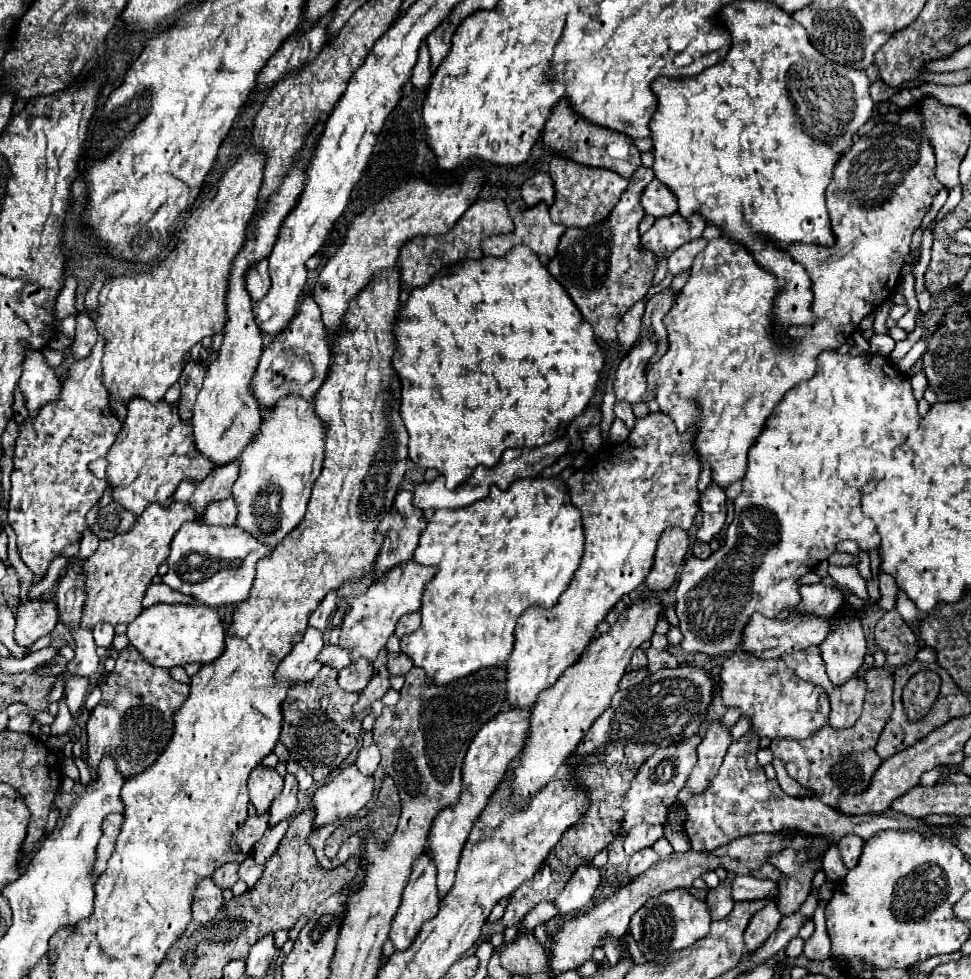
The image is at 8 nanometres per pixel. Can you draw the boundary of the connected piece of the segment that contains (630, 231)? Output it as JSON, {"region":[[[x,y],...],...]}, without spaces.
{"region":[[[648,167],[636,169],[626,193],[620,197],[610,215],[586,229],[568,227],[560,239],[556,257],[548,263],[548,271],[568,291],[584,315],[584,321],[592,325],[594,337],[604,343],[612,343],[616,339],[616,325],[622,315],[652,287],[656,259],[648,249],[640,249],[638,225],[644,219],[640,195],[654,177],[654,171]]]}

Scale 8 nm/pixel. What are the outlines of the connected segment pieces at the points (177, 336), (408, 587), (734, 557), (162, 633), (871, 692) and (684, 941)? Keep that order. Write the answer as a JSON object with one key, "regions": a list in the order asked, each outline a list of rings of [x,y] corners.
{"regions":[[[[248,147],[242,151],[238,161],[228,169],[226,175],[210,189],[206,199],[200,203],[196,211],[184,221],[180,229],[180,239],[176,249],[168,255],[168,259],[158,265],[132,275],[112,277],[104,283],[100,291],[100,305],[96,313],[96,329],[106,337],[104,347],[104,385],[112,397],[132,399],[144,397],[148,401],[160,401],[170,389],[180,373],[184,355],[200,343],[204,337],[212,337],[220,333],[226,317],[226,287],[228,287],[228,271],[232,267],[232,259],[242,249],[246,239],[246,225],[256,213],[258,207],[258,191],[264,169],[264,153],[256,147]]],[[[410,559],[408,563],[400,563],[400,565],[392,567],[390,571],[382,573],[368,587],[368,591],[364,595],[350,601],[350,605],[348,605],[350,609],[346,611],[342,625],[340,625],[340,629],[342,629],[340,645],[352,651],[352,661],[356,661],[356,657],[368,657],[370,661],[376,659],[378,651],[386,645],[388,637],[394,633],[396,621],[402,615],[420,609],[420,597],[424,593],[424,587],[436,573],[438,571],[434,567],[424,567]]],[[[824,351],[818,357],[818,367],[816,367],[816,375],[804,383],[800,383],[800,393],[790,393],[784,395],[779,404],[774,408],[770,419],[766,421],[766,427],[762,431],[762,435],[756,439],[756,443],[750,447],[748,453],[748,467],[746,467],[746,475],[744,475],[744,489],[742,493],[734,499],[734,521],[730,523],[728,531],[726,531],[726,543],[714,551],[708,559],[696,559],[694,555],[686,559],[682,573],[678,577],[678,587],[676,587],[676,615],[680,619],[680,631],[684,635],[680,647],[688,653],[706,653],[706,655],[728,655],[728,653],[736,653],[740,651],[740,643],[742,643],[742,631],[746,627],[746,623],[750,621],[752,613],[762,613],[768,617],[776,617],[782,611],[794,611],[798,607],[798,603],[802,601],[798,589],[800,589],[800,577],[806,575],[812,567],[816,567],[818,563],[826,561],[834,551],[836,545],[844,539],[852,539],[856,541],[862,551],[870,551],[874,547],[880,545],[880,535],[876,531],[876,525],[870,523],[862,509],[860,509],[860,489],[870,481],[876,479],[878,475],[884,473],[884,467],[888,463],[888,459],[892,459],[894,449],[900,447],[910,431],[916,431],[920,425],[920,415],[916,409],[916,399],[912,395],[912,387],[910,387],[910,377],[896,371],[884,357],[878,355],[878,359],[872,357],[852,357],[852,355],[840,355],[836,351]]],[[[152,605],[128,623],[130,643],[156,667],[176,667],[186,663],[210,663],[224,651],[224,627],[216,609],[208,605]]],[[[868,669],[860,679],[866,683],[866,699],[860,719],[848,729],[834,729],[824,725],[812,737],[804,741],[796,739],[776,739],[770,749],[774,757],[780,757],[786,763],[788,775],[798,781],[804,789],[810,789],[814,797],[830,807],[838,807],[838,799],[844,793],[862,793],[868,789],[870,779],[882,759],[876,755],[874,747],[884,725],[892,713],[892,673],[888,669]]],[[[672,889],[648,899],[648,903],[634,913],[634,917],[630,919],[630,933],[638,941],[638,947],[646,955],[646,959],[650,963],[660,963],[668,961],[674,951],[686,949],[698,939],[706,937],[710,931],[710,923],[712,917],[704,899],[696,899],[688,889]]]]}

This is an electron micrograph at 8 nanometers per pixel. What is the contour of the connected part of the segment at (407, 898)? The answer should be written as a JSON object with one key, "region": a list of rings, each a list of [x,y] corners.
{"region":[[[422,853],[412,865],[412,875],[410,875],[408,885],[404,889],[402,903],[392,919],[390,941],[396,945],[398,951],[404,951],[410,947],[414,937],[420,933],[424,921],[432,919],[438,913],[438,903],[440,903],[440,897],[438,897],[438,887],[436,887],[436,865],[428,853]]]}

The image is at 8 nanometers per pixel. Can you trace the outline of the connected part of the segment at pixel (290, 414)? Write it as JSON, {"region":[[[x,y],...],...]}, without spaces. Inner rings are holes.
{"region":[[[286,395],[272,409],[268,409],[254,439],[246,445],[244,453],[240,455],[240,475],[232,487],[232,495],[238,505],[238,525],[242,529],[248,529],[248,533],[252,533],[270,547],[280,543],[292,529],[296,529],[298,523],[304,519],[312,485],[322,473],[324,443],[326,425],[316,415],[312,401],[306,401],[300,395]]]}

